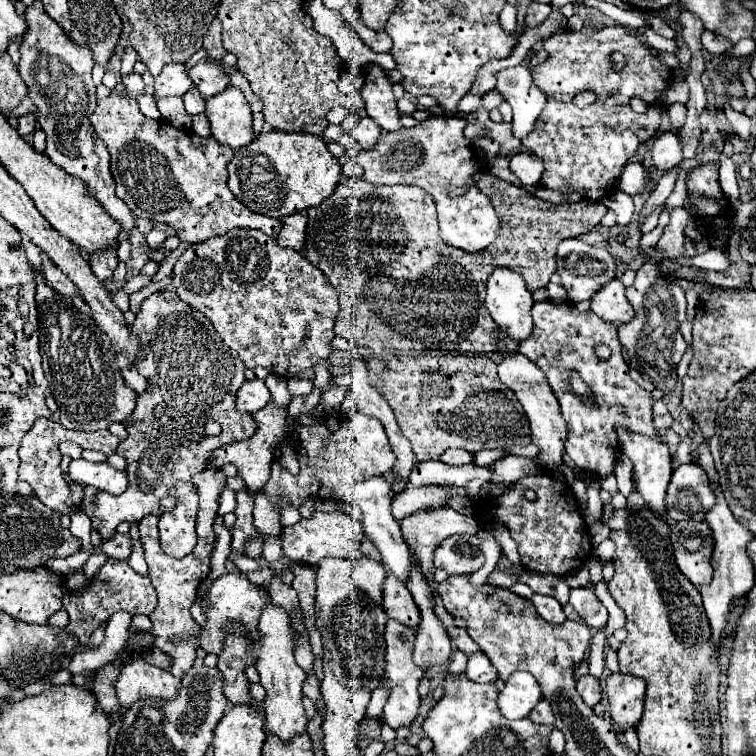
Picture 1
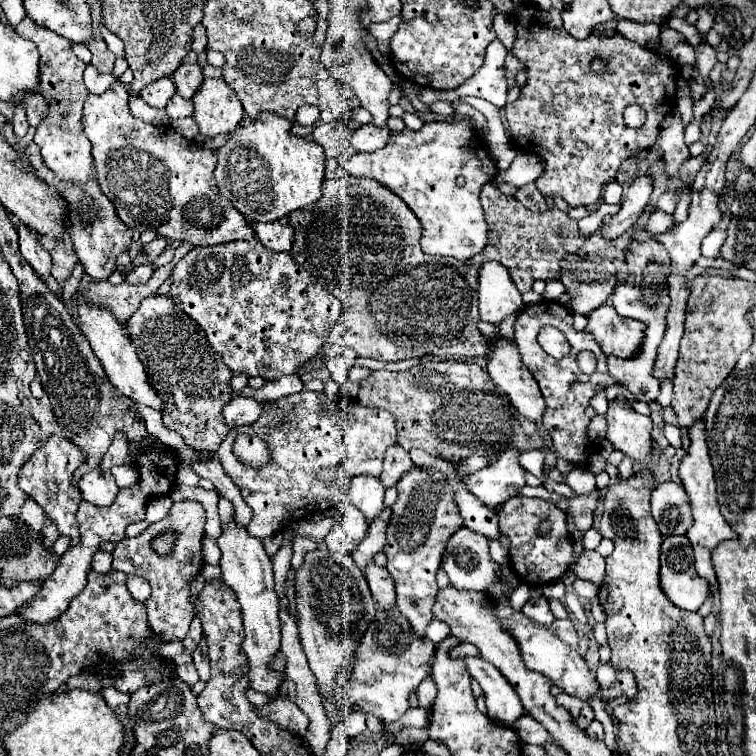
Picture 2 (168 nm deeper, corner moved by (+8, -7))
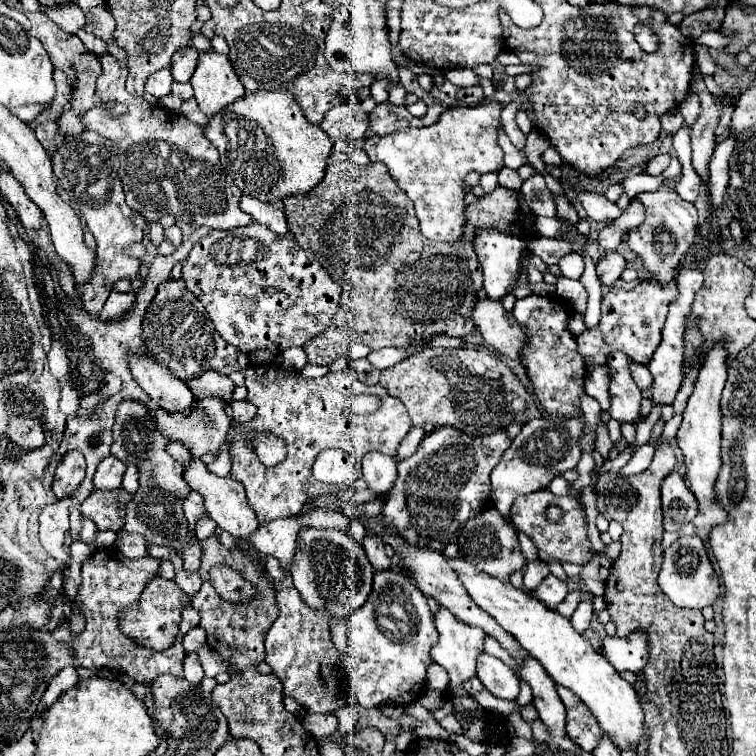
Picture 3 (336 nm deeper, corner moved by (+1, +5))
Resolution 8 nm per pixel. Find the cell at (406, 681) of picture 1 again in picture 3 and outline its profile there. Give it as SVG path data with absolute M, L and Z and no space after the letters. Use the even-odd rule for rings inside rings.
M395 566L375 572L367 604L349 616L349 644L343 670L357 704L373 708L385 702L397 702L401 706L413 702L425 686L427 668L433 664L429 650L437 638L427 596L413 580Z

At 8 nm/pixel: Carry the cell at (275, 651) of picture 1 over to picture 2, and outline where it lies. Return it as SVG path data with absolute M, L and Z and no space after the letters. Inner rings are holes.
M230 522L226 528L222 528L222 536L218 538L218 546L222 550L220 568L222 568L222 582L228 584L240 606L242 606L242 618L244 618L244 630L246 638L242 642L242 650L248 656L250 670L250 688L256 692L266 694L268 698L276 698L274 692L278 692L280 684L284 682L284 672L272 670L270 664L280 654L280 618L278 618L278 596L274 592L274 574L272 574L272 562L264 550L264 544L260 538L254 538L246 532L246 528L236 526L236 522Z

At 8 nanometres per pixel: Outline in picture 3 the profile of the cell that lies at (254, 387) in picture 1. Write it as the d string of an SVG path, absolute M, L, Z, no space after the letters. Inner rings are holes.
M235 400L229 406L231 406L231 418L237 424L245 424L245 422L253 420L253 416L257 412L257 408L251 402L247 402L247 400Z

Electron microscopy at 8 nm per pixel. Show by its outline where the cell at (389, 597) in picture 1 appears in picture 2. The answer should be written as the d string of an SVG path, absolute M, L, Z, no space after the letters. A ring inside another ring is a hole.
M370 562L364 576L370 584L378 608L396 608L396 592L394 592L392 576L388 576L388 570Z

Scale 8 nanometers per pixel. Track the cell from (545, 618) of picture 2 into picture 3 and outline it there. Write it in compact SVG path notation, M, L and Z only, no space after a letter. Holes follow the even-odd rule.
M549 574L535 590L533 590L533 594L535 594L535 598L537 600L541 600L547 608L555 608L565 596L567 596L567 582L563 582L563 580L559 580L557 576L553 576L553 574Z

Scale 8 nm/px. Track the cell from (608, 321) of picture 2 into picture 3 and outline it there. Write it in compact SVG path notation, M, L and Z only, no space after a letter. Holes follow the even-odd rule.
M643 280L633 290L611 288L603 296L599 326L595 326L593 330L585 330L577 338L579 354L587 360L587 366L603 364L605 358L615 350L621 350L633 362L647 366L647 360L651 360L651 356L655 354L655 348L659 346L661 330L663 330L663 324L665 324L665 318L669 312L667 308L669 308L671 300L675 300L675 296L677 296L675 280L671 280L669 284Z

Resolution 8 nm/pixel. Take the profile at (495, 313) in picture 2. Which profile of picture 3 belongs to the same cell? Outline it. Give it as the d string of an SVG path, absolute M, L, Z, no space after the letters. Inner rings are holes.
M479 230L473 248L483 270L483 288L487 296L501 300L507 286L519 276L519 256L525 248L525 240L499 230Z

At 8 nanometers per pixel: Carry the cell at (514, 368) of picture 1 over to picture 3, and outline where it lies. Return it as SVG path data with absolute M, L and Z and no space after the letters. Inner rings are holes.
M477 298L471 316L487 344L497 348L511 360L521 362L521 348L525 344L525 334L521 326L515 322L513 314L503 308L501 300Z

